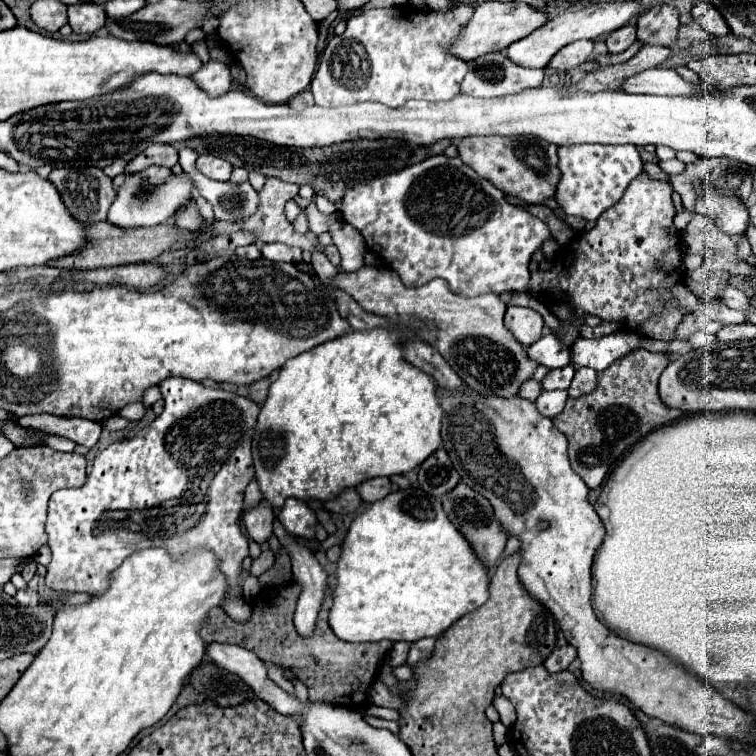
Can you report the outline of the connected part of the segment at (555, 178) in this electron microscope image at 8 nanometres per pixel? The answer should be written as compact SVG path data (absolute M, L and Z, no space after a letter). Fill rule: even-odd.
M467 137L459 141L459 157L503 193L511 193L529 205L541 205L555 197L555 187L561 179L561 171L557 169L557 147L547 145L543 149L543 141L535 137ZM527 157L535 157L539 163L529 163Z

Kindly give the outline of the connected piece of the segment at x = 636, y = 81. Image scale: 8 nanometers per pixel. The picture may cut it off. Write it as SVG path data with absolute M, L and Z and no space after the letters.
M653 67L643 73L623 79L621 91L625 93L651 93L651 95L697 95L703 93L701 87L693 87L683 81L675 69Z

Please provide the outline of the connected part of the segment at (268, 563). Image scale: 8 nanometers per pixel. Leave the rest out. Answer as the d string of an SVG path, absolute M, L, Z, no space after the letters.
M265 549L261 551L261 555L257 559L253 559L253 565L251 565L251 575L263 575L267 569L271 569L275 563L275 555L271 549Z

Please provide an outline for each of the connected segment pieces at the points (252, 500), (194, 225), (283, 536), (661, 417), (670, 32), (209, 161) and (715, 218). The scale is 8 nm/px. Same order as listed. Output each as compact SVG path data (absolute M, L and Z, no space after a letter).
M253 479L249 485L247 485L247 491L245 491L245 507L253 507L257 501L263 499L263 493L257 485L257 479Z
M191 201L187 207L179 209L179 213L175 213L175 223L183 229L189 229L189 231L199 229L203 225L203 219L199 215L199 209L197 209L195 201Z
M275 521L275 535L279 541L287 547L293 563L293 581L301 585L301 595L297 601L295 609L295 629L299 635L309 637L315 631L317 615L321 611L321 603L325 599L325 589L327 589L327 573L315 559L315 555L307 549L301 547L295 537L291 537L279 521Z
M635 349L629 355L617 359L605 371L599 373L599 387L577 399L569 397L565 409L553 419L555 427L569 441L569 459L577 475L589 489L597 489L607 473L625 457L625 453L653 429L677 421L681 411L669 409L659 397L659 375L671 363L667 353L651 353Z
M667 5L647 9L637 23L637 33L641 33L639 39L649 45L671 47L675 43L677 29L679 29L677 11Z
M199 155L197 157L197 169L207 175L209 179L215 179L215 181L229 181L229 175L231 175L231 169L233 165L223 161L221 157L215 157L215 155Z
M697 181L697 211L707 215L719 231L729 237L741 237L747 231L747 207L737 197L723 197L711 185Z

